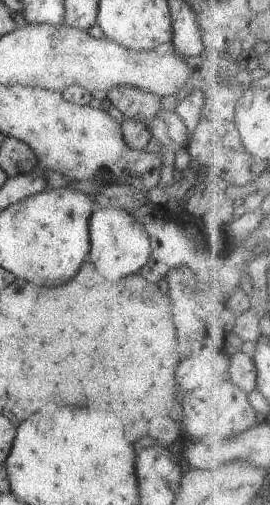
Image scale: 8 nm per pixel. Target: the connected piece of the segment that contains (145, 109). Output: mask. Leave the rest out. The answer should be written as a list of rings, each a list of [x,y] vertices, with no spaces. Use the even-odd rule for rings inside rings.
[[[130,85],[115,86],[107,92],[107,99],[126,119],[150,122],[160,107],[161,96]]]

